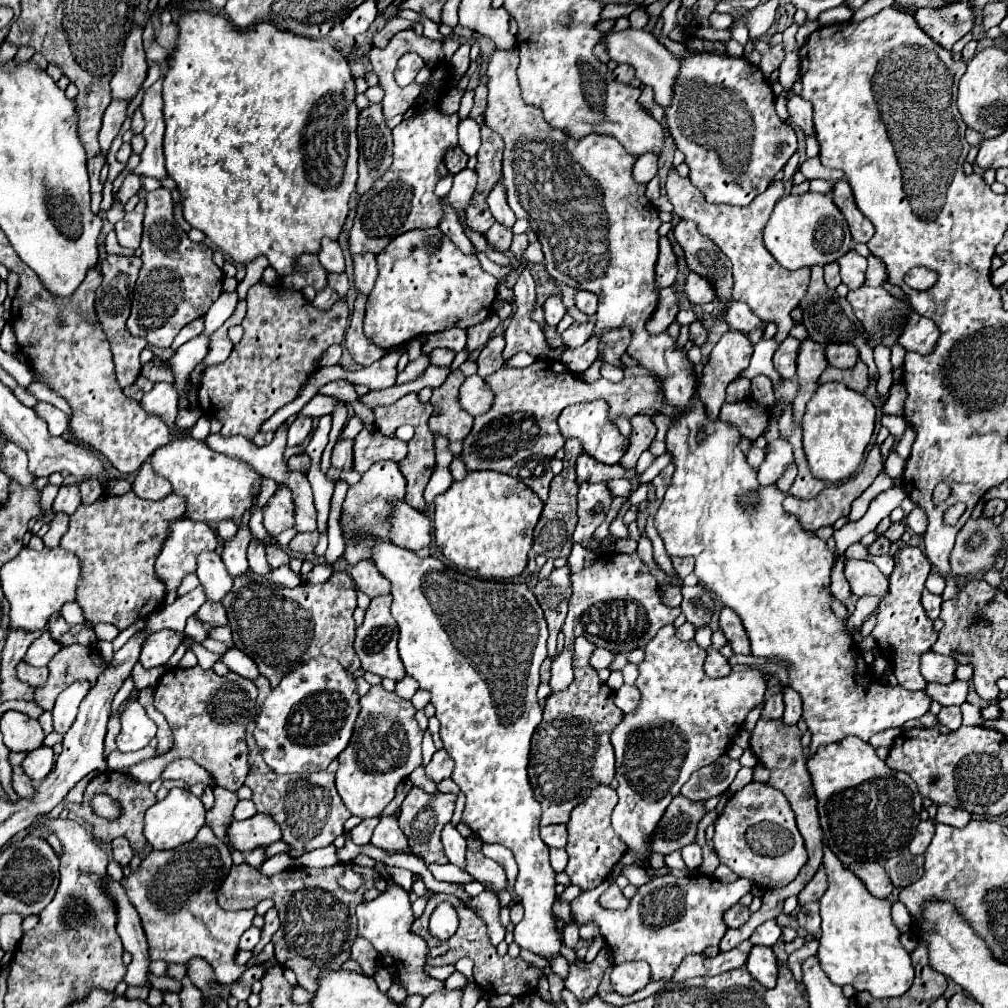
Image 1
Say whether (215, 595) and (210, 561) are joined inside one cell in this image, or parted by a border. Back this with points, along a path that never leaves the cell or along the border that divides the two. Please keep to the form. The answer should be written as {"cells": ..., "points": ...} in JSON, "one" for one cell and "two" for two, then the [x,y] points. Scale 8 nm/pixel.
{"cells":"one","points":[[217,578]]}

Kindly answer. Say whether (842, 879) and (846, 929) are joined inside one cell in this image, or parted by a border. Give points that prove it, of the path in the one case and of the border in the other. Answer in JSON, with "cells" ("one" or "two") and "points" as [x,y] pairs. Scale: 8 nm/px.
{"cells":"one","points":[[842,903]]}

